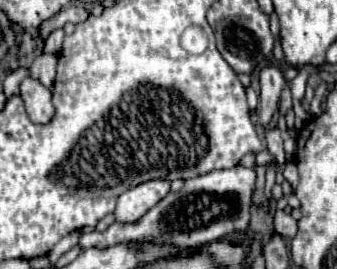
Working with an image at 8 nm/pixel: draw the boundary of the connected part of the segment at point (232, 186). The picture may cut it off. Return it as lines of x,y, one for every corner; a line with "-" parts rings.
231,167
211,171
207,175
187,179
179,193
169,193
153,209
149,209
135,223
113,223
105,231
91,231
91,247
107,249
125,241
161,241
163,245
197,247
237,229
249,227
251,195
255,185
255,171
247,167

